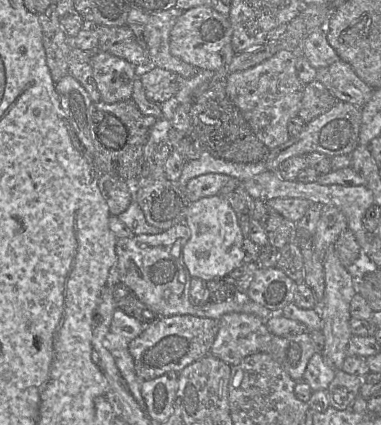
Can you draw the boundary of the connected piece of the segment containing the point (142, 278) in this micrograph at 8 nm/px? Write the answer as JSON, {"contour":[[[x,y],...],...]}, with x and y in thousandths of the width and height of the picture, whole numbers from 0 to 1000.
{"contour":[[[475,525],[407,553],[367,551],[346,560],[312,560],[304,572],[312,664],[344,680],[373,713],[420,746],[501,741],[575,753],[598,736],[646,736],[701,755],[717,734],[646,699],[625,696],[583,711],[549,708],[530,720],[504,715],[496,694],[504,652],[478,607],[478,588],[496,558],[493,532]]]}

